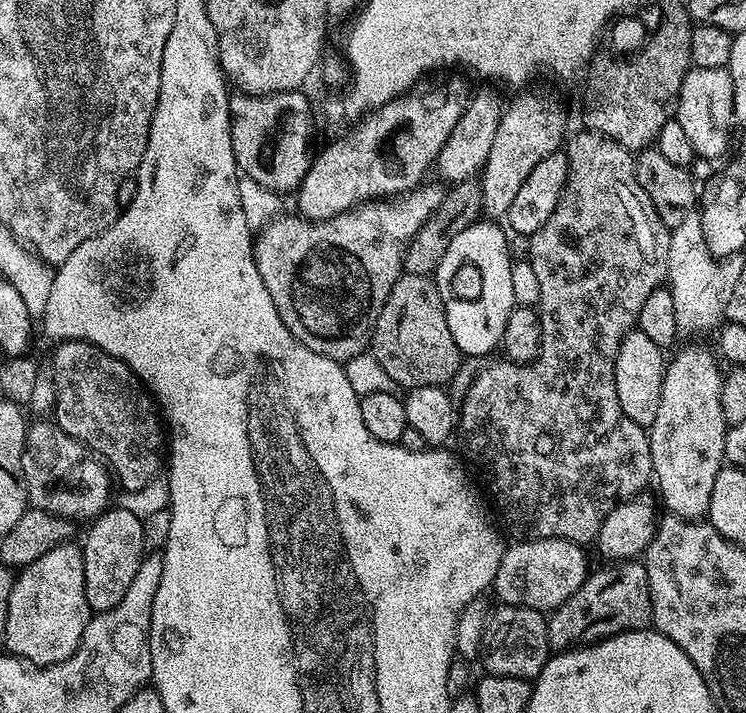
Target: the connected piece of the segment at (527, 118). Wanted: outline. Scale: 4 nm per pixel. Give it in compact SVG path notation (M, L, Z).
M526 93L513 95L516 97L509 102L508 109L500 112L493 146L478 176L482 190L480 207L483 215L488 218L507 217L510 202L514 202L518 189L522 182L526 182L530 170L534 170L534 166L538 166L542 158L557 151L566 140L564 127L568 124L568 116L564 113L563 106L556 100Z

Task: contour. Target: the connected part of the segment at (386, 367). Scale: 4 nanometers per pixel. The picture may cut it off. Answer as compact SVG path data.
M404 272L401 276L397 278L394 282L394 286L390 290L390 294L386 298L386 302L382 306L382 314L378 314L378 322L374 326L372 331L372 339L370 341L370 353L374 359L380 363L380 368L393 380L396 384L401 384L404 390L410 388L417 388L418 386L434 386L435 384L444 386L449 382L447 380L452 380L456 376L456 371L460 368L460 360L462 360L462 353L458 350L456 345L456 336L450 334L450 322L448 321L448 311L442 306L442 294L440 293L439 283L431 275L419 276L413 272Z

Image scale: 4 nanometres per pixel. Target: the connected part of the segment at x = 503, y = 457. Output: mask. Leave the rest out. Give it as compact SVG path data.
M580 126L576 133L569 135L566 140L566 155L568 158L568 177L566 178L566 186L560 195L554 214L550 214L550 218L546 218L546 222L540 227L537 232L532 233L528 244L528 260L532 263L532 276L536 279L536 292L540 295L540 304L538 303L538 311L540 314L540 325L542 326L542 342L540 343L540 353L536 355L536 359L530 364L516 364L514 361L507 358L500 358L497 364L488 364L476 377L472 380L472 385L468 388L468 393L464 396L464 401L461 399L458 404L458 436L464 439L464 448L468 451L467 463L480 471L480 476L484 479L486 487L492 491L492 496L496 499L496 504L500 507L500 512L504 515L504 520L517 532L517 537L526 540L541 540L542 538L562 538L563 540L572 540L574 543L581 546L588 546L593 543L598 534L598 530L602 526L602 522L606 518L606 514L610 514L610 510L614 510L616 505L621 504L623 500L630 500L634 496L641 495L645 491L644 487L649 487L652 480L652 459L650 458L650 442L648 441L648 433L645 429L638 426L638 422L630 422L630 418L626 418L625 412L622 410L621 404L618 402L618 390L614 390L614 362L618 354L618 346L622 342L622 338L627 332L633 331L637 327L636 319L642 310L642 306L646 303L646 298L650 298L650 294L655 288L661 287L666 280L666 256L662 251L662 240L656 237L657 225L654 223L653 217L650 215L649 205L646 203L646 197L640 191L638 186L638 178L636 177L636 162L633 153L629 149L622 147L618 142L614 142L614 138L610 138L606 134L602 134L602 130L594 130L587 126Z

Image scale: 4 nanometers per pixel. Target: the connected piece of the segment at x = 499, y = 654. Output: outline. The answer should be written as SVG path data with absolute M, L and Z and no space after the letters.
M497 605L496 610L489 616L480 638L480 656L487 675L498 677L516 677L523 680L534 680L544 669L545 662L551 655L549 650L548 621L545 613L530 607L516 605Z

